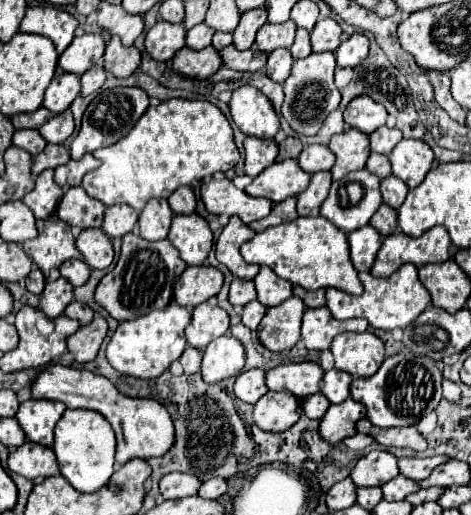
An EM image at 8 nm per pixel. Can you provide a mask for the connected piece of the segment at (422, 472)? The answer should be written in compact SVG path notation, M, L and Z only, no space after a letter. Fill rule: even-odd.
M426 457L426 459L398 459L398 469L400 469L400 475L412 479L412 481L422 481L426 479L434 467L438 467L442 461L448 461L448 457Z

